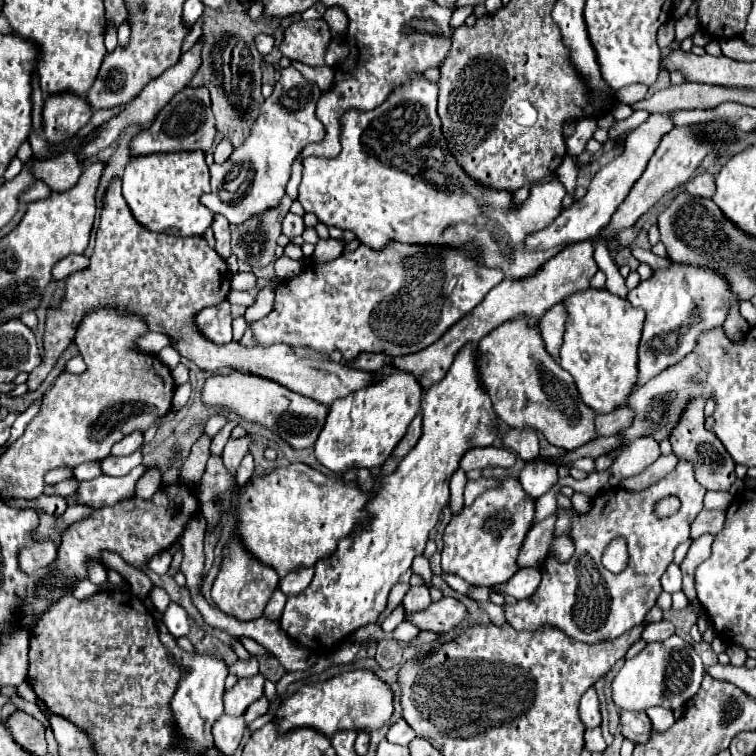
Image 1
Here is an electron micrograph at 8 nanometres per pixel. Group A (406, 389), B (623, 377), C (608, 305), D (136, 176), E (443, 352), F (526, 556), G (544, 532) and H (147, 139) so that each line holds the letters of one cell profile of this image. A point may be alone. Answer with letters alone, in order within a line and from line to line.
A
B C
D
E
F G
H

